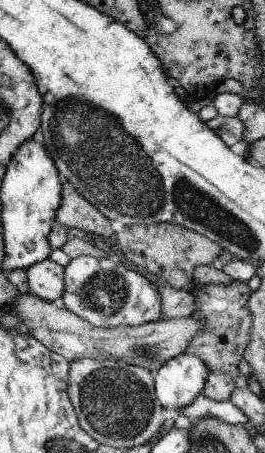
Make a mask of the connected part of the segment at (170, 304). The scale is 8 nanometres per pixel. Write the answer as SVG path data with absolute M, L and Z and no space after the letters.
M161 282L156 289L160 294L160 319L189 317L196 309L194 296L185 288L175 290Z

